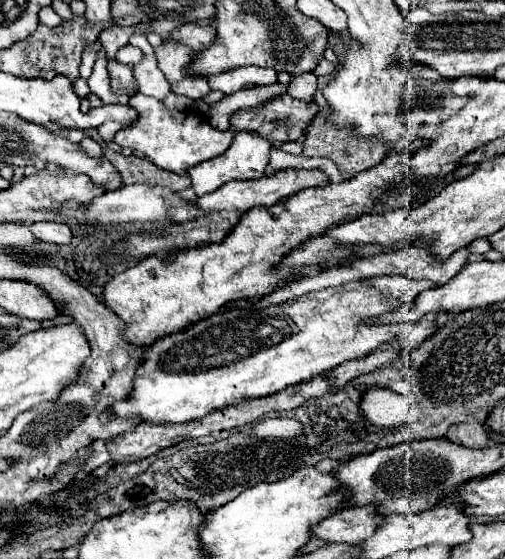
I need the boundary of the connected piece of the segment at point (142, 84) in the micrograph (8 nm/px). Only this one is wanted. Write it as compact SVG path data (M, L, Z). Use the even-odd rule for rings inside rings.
M133 34L131 40L129 40L129 44L137 46L137 48L143 48L143 60L133 66L133 76L137 80L137 88L145 96L163 100L169 94L169 82L165 80L165 76L157 68L155 50L147 42L145 34Z

